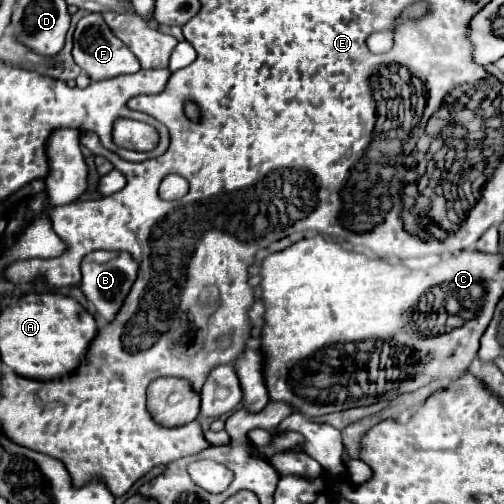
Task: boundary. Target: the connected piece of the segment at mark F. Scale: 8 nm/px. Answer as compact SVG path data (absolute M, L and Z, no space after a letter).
M100 13L86 15L78 21L76 33L74 33L74 49L72 49L76 65L80 65L82 71L88 73L92 81L102 81L110 77L118 77L124 73L136 73L140 71L140 63L136 55L110 31L110 27L104 23Z

